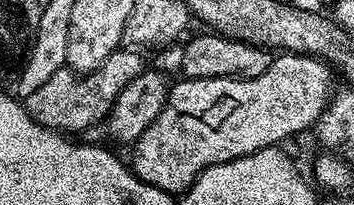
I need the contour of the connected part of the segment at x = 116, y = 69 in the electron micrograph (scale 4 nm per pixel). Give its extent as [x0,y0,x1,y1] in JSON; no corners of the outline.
[25,48,145,136]

